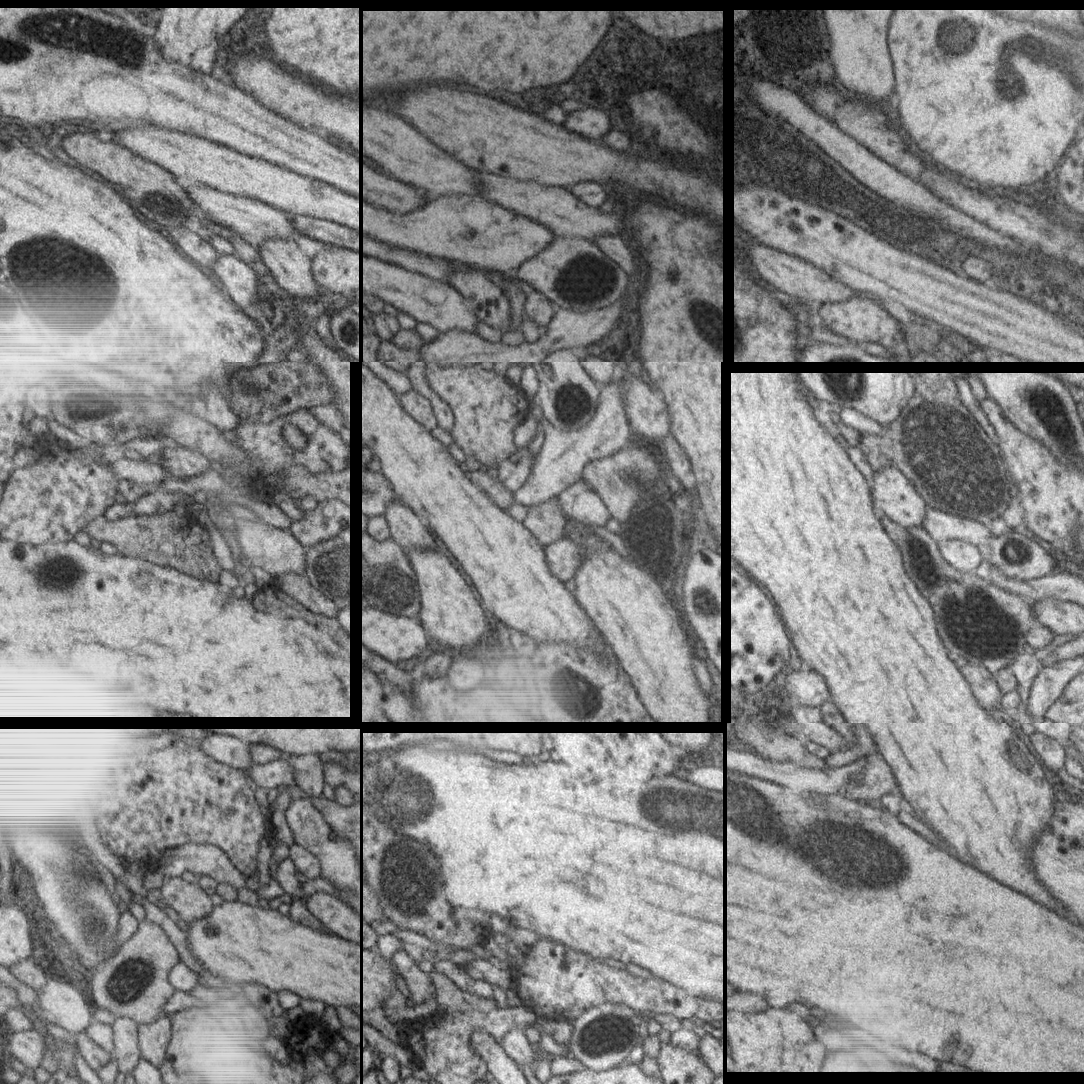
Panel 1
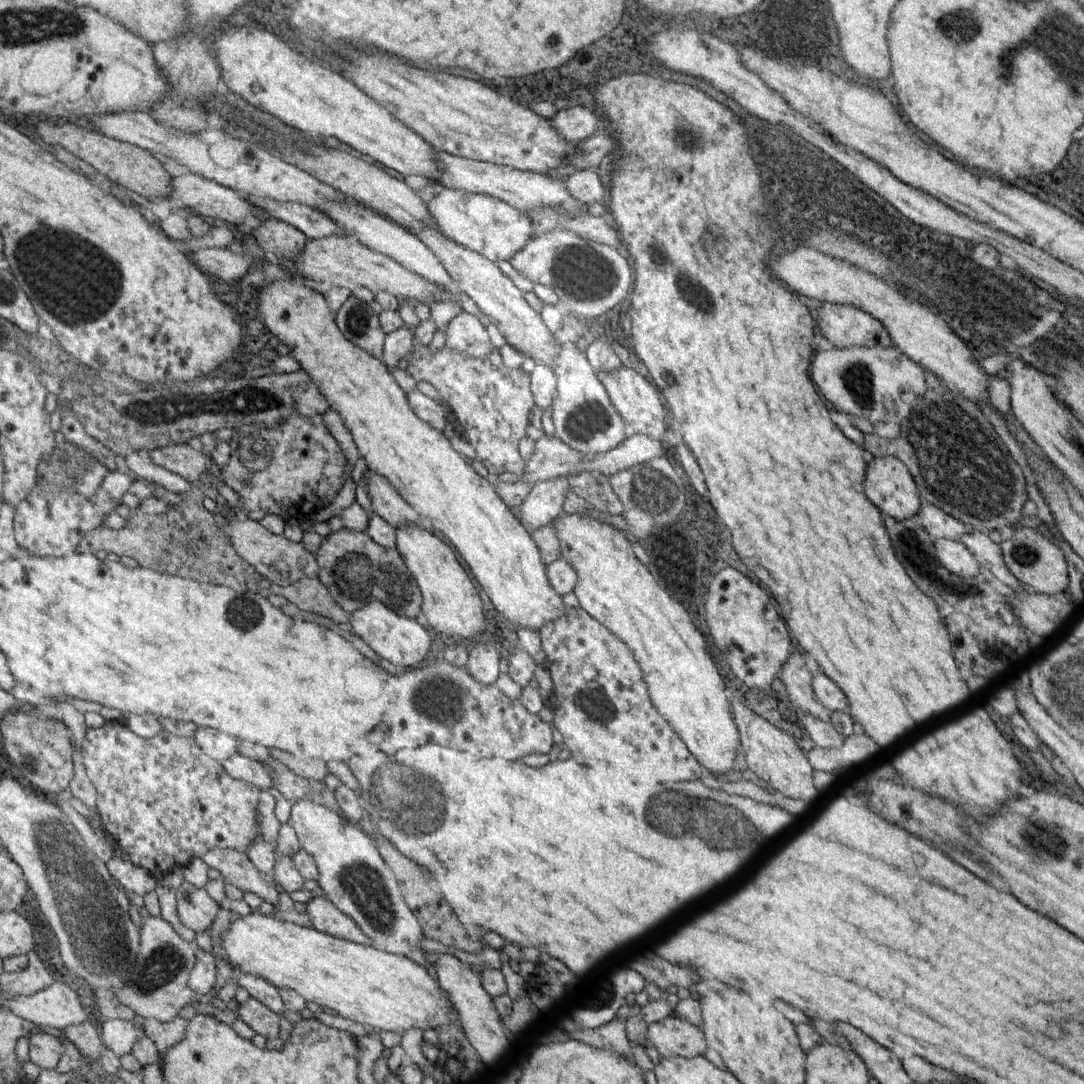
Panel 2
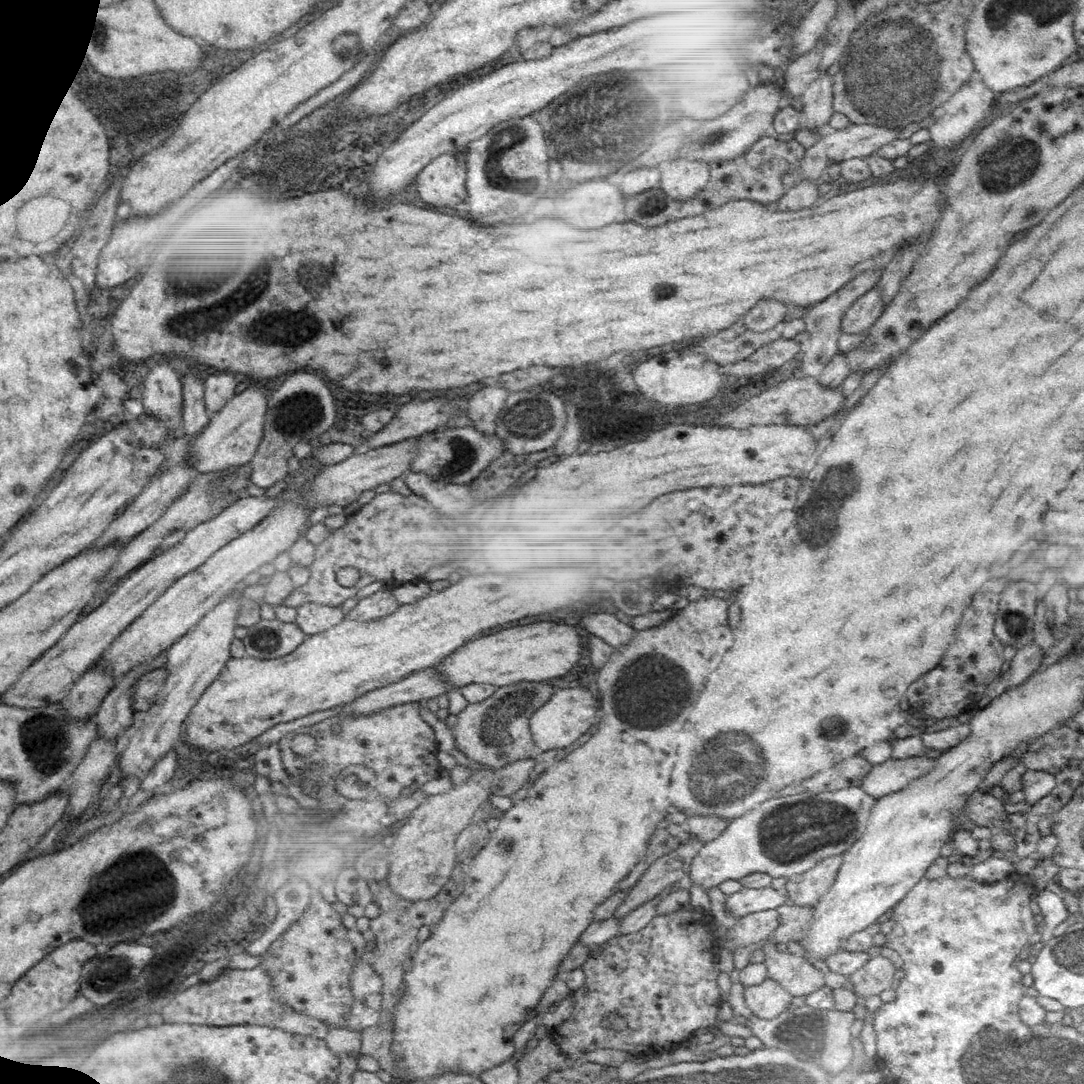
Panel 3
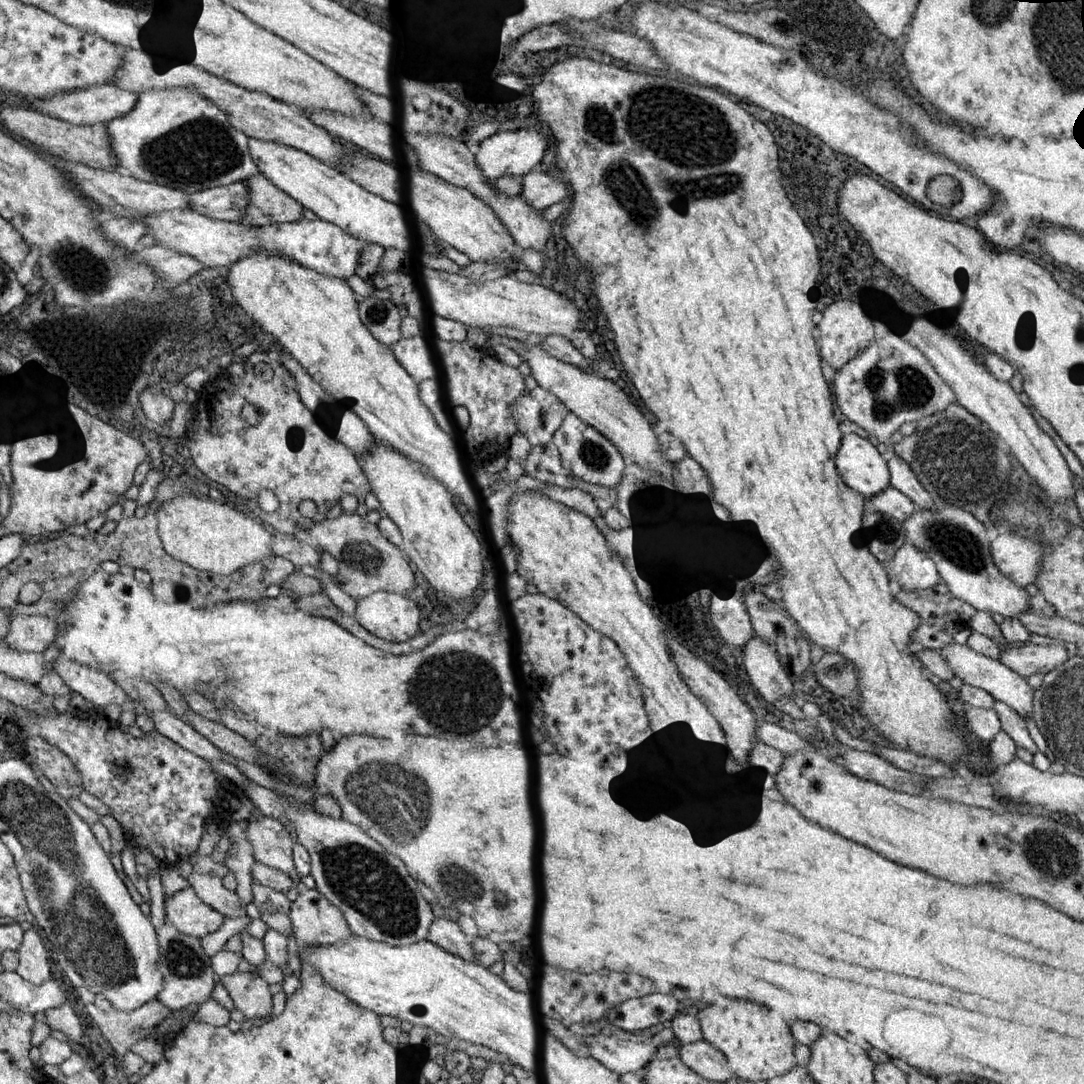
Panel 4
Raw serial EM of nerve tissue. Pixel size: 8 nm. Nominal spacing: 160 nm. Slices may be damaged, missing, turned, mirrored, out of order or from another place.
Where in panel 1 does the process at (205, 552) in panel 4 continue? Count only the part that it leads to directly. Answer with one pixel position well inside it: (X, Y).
(274, 550)

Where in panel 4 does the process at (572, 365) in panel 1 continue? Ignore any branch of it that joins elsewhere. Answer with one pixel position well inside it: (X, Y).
(588, 456)

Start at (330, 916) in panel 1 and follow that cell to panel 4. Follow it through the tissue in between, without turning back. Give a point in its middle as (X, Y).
(315, 921)

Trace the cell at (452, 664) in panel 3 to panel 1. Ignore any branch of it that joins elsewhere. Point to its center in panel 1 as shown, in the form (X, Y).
(452, 616)

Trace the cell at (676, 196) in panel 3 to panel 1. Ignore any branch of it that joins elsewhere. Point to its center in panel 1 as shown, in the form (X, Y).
(965, 558)

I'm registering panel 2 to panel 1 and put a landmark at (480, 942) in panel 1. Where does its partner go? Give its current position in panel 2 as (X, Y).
(496, 954)

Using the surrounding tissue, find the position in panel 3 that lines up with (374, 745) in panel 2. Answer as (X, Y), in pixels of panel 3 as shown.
(666, 772)

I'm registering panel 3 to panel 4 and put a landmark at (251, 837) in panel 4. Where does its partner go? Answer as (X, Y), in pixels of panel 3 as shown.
(720, 922)

